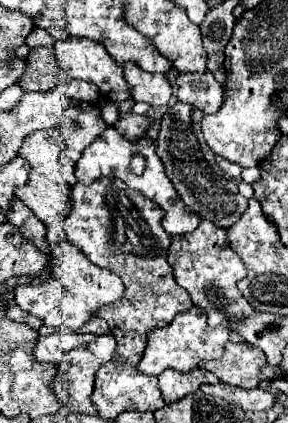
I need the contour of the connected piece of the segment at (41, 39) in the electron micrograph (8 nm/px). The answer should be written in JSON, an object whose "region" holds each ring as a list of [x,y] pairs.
{"region":[[[38,27],[28,35],[26,43],[28,43],[30,47],[40,47],[40,45],[44,45],[44,47],[54,47],[54,39],[50,37],[50,33],[48,33],[46,29],[38,29]]]}

